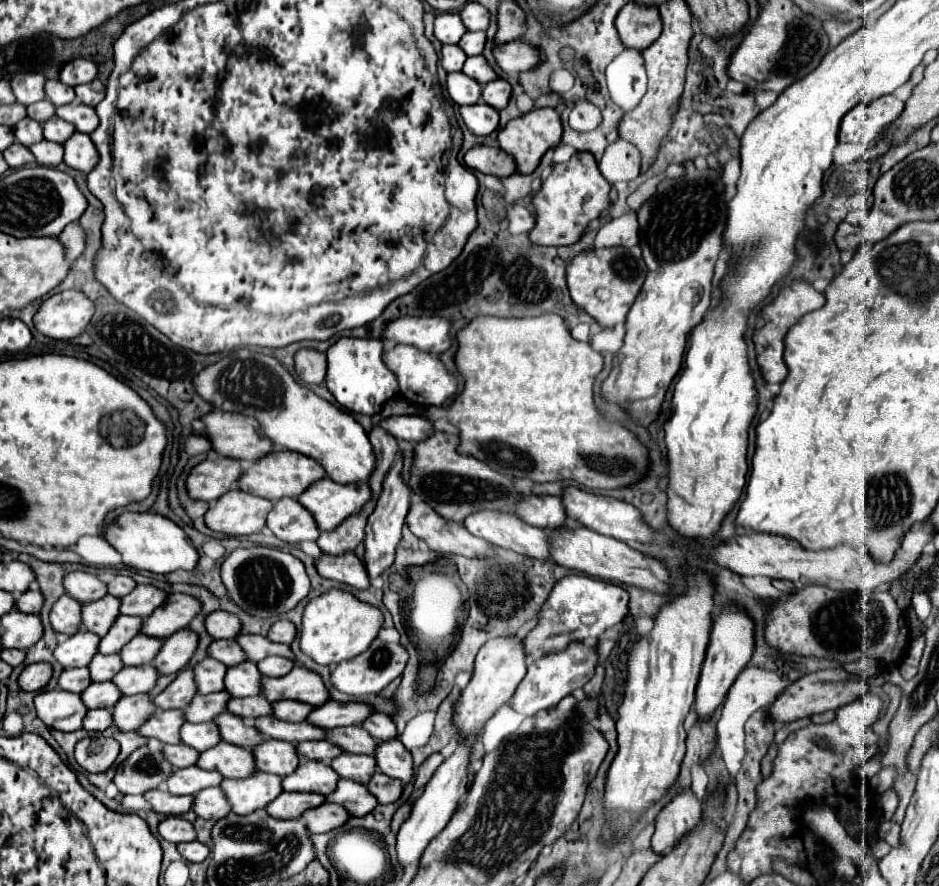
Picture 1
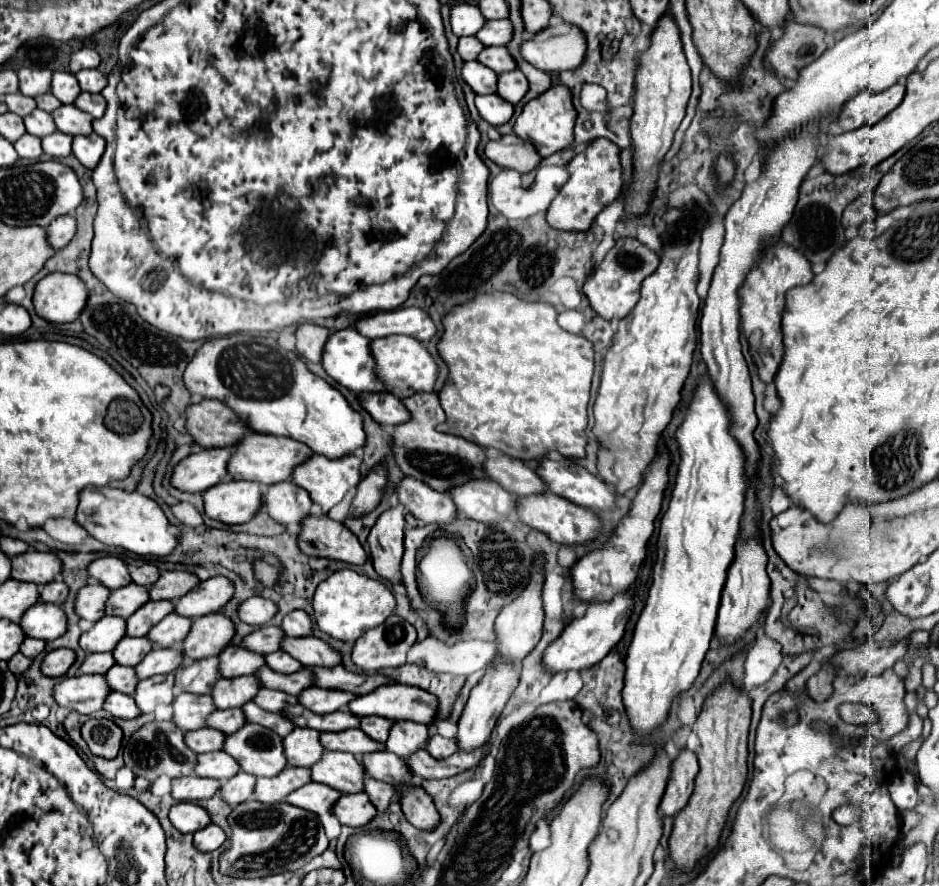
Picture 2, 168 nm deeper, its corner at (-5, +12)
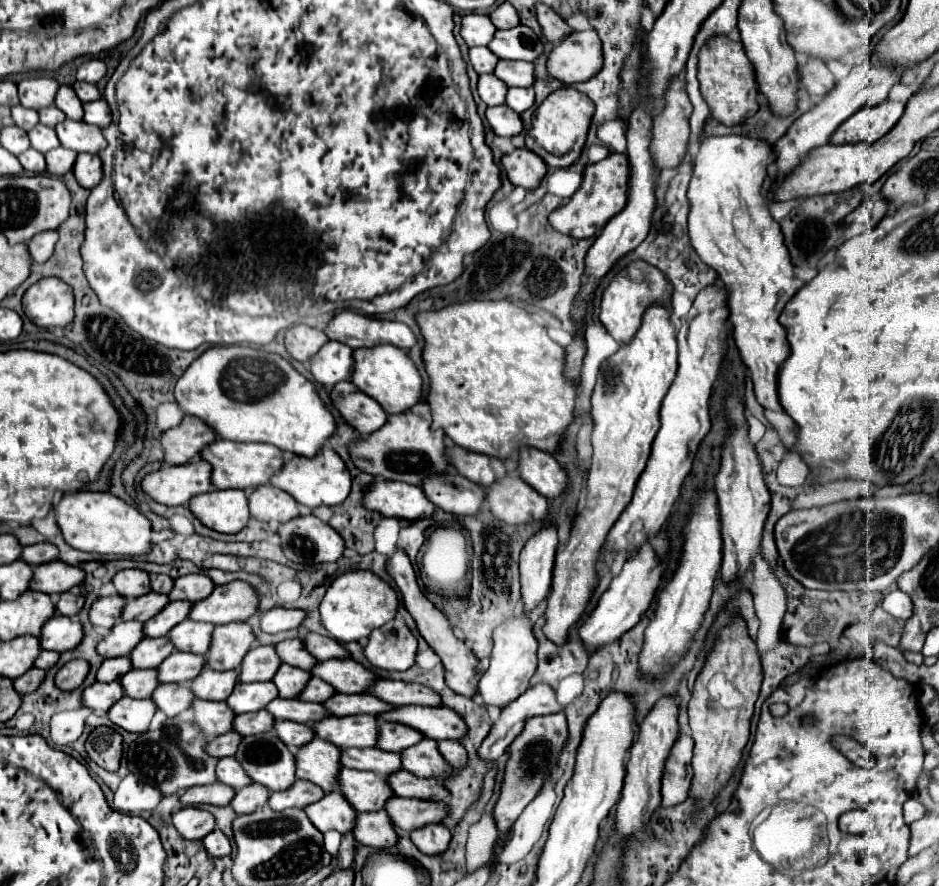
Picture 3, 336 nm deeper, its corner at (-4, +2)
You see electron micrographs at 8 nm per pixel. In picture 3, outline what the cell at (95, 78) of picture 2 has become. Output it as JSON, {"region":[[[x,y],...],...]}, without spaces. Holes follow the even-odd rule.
{"region":[[[76,81],[76,83],[74,83],[74,91],[76,91],[76,95],[78,95],[78,99],[80,99],[82,103],[90,103],[90,101],[96,101],[96,99],[102,97],[100,91],[98,91],[98,87],[92,85],[92,83]]]}

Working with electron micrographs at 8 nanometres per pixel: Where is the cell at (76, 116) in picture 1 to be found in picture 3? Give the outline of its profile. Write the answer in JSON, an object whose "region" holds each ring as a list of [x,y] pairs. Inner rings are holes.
{"region":[[[104,99],[92,101],[92,103],[84,103],[84,121],[92,123],[96,127],[108,127],[112,117],[110,117],[110,109],[108,103]]]}

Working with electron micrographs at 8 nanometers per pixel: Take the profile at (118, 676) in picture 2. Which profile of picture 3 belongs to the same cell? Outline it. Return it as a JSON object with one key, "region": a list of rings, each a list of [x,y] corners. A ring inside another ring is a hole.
{"region":[[[132,669],[120,677],[120,685],[126,697],[146,699],[160,683],[156,679],[156,669]]]}

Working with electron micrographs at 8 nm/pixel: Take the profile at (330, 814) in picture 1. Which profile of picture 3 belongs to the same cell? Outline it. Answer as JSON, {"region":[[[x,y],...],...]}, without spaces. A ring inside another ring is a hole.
{"region":[[[384,811],[356,813],[352,835],[360,845],[370,845],[376,849],[392,847],[398,841],[398,833]]]}

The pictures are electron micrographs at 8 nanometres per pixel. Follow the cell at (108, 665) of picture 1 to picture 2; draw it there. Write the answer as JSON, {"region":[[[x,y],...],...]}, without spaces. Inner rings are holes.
{"region":[[[123,637],[119,641],[119,645],[115,647],[113,655],[115,655],[115,661],[119,665],[139,665],[143,661],[143,657],[153,649],[153,641],[147,639],[147,637]]]}

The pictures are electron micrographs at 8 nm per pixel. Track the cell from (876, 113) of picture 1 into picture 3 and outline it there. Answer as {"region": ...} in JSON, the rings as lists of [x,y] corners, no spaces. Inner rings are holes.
{"region":[[[882,101],[874,107],[862,107],[834,131],[830,143],[874,143],[898,123],[902,113],[904,103],[900,101]]]}

